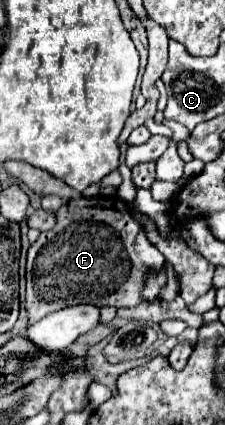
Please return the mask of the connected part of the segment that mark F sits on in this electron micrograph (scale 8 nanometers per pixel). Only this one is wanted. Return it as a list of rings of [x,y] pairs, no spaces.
[[[96,195],[96,197],[78,197],[66,201],[56,211],[56,227],[42,231],[38,241],[28,249],[28,267],[26,267],[26,313],[28,325],[34,325],[48,313],[54,313],[72,305],[114,305],[114,307],[136,307],[142,303],[142,281],[148,269],[162,269],[164,255],[148,241],[146,231],[140,221],[134,217],[132,209],[118,195]]]

